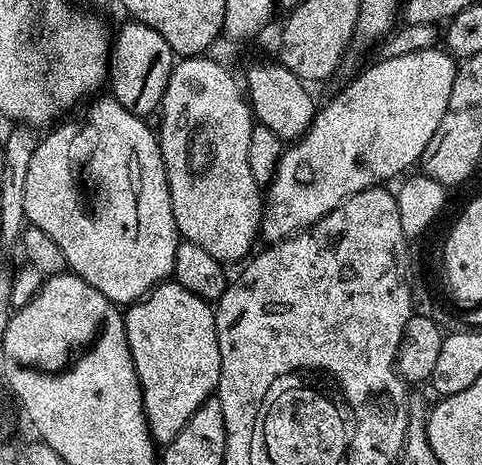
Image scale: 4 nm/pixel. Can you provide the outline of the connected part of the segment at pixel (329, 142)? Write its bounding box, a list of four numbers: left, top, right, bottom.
[259,46,458,244]

